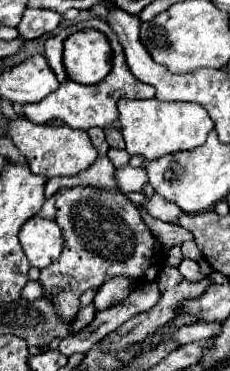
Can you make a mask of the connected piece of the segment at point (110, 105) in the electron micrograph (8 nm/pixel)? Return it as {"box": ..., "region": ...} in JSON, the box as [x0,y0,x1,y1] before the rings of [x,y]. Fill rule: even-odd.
{"box":[22,18,154,130],"region":[[[90,18],[90,20],[84,20],[84,22],[76,22],[72,24],[70,28],[96,28],[100,32],[106,34],[110,46],[112,46],[112,52],[114,52],[114,62],[112,62],[112,70],[110,74],[100,82],[100,84],[94,84],[94,86],[82,86],[78,82],[72,82],[72,80],[64,80],[56,92],[48,94],[44,100],[40,100],[38,104],[24,104],[22,110],[26,114],[26,118],[34,124],[46,124],[50,120],[62,120],[64,124],[68,124],[70,128],[80,128],[80,130],[90,130],[92,126],[98,126],[98,128],[110,128],[114,124],[114,120],[118,118],[118,110],[116,110],[116,102],[120,98],[154,98],[154,90],[152,86],[148,84],[142,84],[140,80],[136,80],[132,76],[132,72],[128,70],[126,62],[124,62],[124,52],[122,52],[122,46],[118,42],[118,36],[112,34],[112,30],[108,28],[108,24],[100,18]]]}

